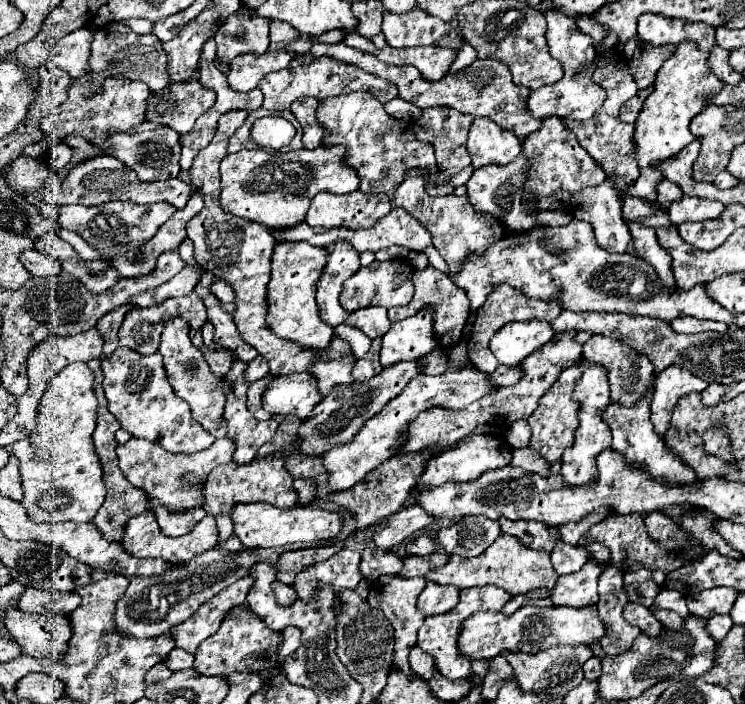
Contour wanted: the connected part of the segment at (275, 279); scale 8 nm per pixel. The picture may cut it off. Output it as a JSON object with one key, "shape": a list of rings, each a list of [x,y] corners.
{"shape":[[[298,241],[278,243],[272,255],[272,277],[268,283],[268,325],[270,329],[288,341],[306,345],[310,349],[324,349],[330,343],[334,329],[326,325],[316,307],[316,283],[326,267],[328,253],[322,247],[314,247]]]}

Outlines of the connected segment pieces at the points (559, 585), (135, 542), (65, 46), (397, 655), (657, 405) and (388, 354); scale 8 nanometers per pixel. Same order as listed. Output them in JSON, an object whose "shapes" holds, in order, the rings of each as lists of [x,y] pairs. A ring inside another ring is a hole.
{"shapes":[[[[588,561],[580,571],[558,577],[554,589],[552,589],[552,603],[554,605],[572,605],[582,607],[590,603],[598,603],[598,591],[596,583],[600,577],[600,565],[594,561]]],[[[144,511],[132,519],[126,521],[124,525],[124,535],[122,535],[122,547],[132,555],[132,557],[158,557],[158,559],[164,559],[164,561],[170,561],[170,563],[178,563],[178,561],[190,561],[192,557],[204,553],[204,551],[210,551],[216,547],[218,543],[218,529],[216,529],[216,523],[214,523],[214,517],[208,515],[206,519],[202,519],[188,535],[182,535],[178,539],[172,539],[172,537],[166,537],[158,523],[156,523],[156,517],[154,513],[150,511]]],[[[82,27],[80,31],[68,33],[54,47],[54,63],[72,73],[72,77],[82,77],[88,73],[86,61],[90,55],[92,31]]],[[[388,575],[388,577],[380,577],[378,581],[370,583],[370,593],[368,593],[368,603],[372,609],[380,609],[386,619],[392,623],[394,627],[394,665],[398,665],[402,671],[410,671],[408,665],[408,651],[412,645],[416,645],[416,631],[420,629],[424,615],[416,609],[416,599],[420,595],[420,591],[424,589],[426,581],[424,579],[402,579],[398,575]]],[[[672,365],[658,373],[654,379],[654,393],[650,403],[650,423],[654,425],[654,431],[658,435],[664,435],[670,427],[670,417],[676,401],[686,393],[702,389],[706,389],[706,381],[694,377],[686,369],[678,369],[678,365]]],[[[426,305],[416,315],[406,317],[390,327],[390,331],[382,337],[380,349],[380,363],[384,367],[398,361],[420,359],[434,349],[436,341],[432,329],[432,313],[432,305]]]]}

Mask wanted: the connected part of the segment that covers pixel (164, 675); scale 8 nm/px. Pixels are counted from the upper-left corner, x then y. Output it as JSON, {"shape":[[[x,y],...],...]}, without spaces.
{"shape":[[[158,663],[158,665],[154,665],[148,673],[146,673],[146,683],[150,685],[150,683],[156,683],[156,681],[164,681],[164,679],[168,679],[172,673],[170,673],[170,669],[164,665],[164,663]]]}

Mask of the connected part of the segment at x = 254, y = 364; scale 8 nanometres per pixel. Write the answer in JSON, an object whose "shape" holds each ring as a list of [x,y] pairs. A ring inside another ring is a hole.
{"shape":[[[258,355],[256,359],[252,359],[248,363],[248,371],[246,371],[246,381],[252,383],[252,381],[258,381],[262,377],[268,375],[268,365],[266,365],[266,359],[262,355]]]}

